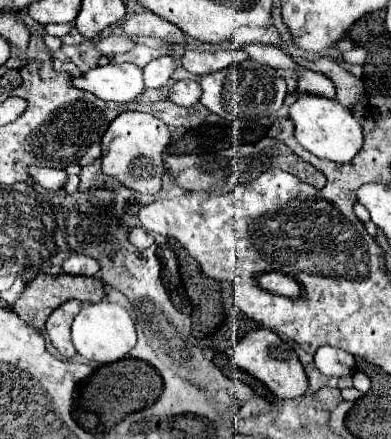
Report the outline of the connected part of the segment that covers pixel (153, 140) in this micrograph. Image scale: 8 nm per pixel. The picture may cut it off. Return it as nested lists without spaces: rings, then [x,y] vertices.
[[[140,111],[120,113],[102,137],[102,173],[120,181],[124,187],[148,195],[156,195],[162,187],[162,175],[166,173],[162,155],[170,143],[168,125],[154,115]]]

